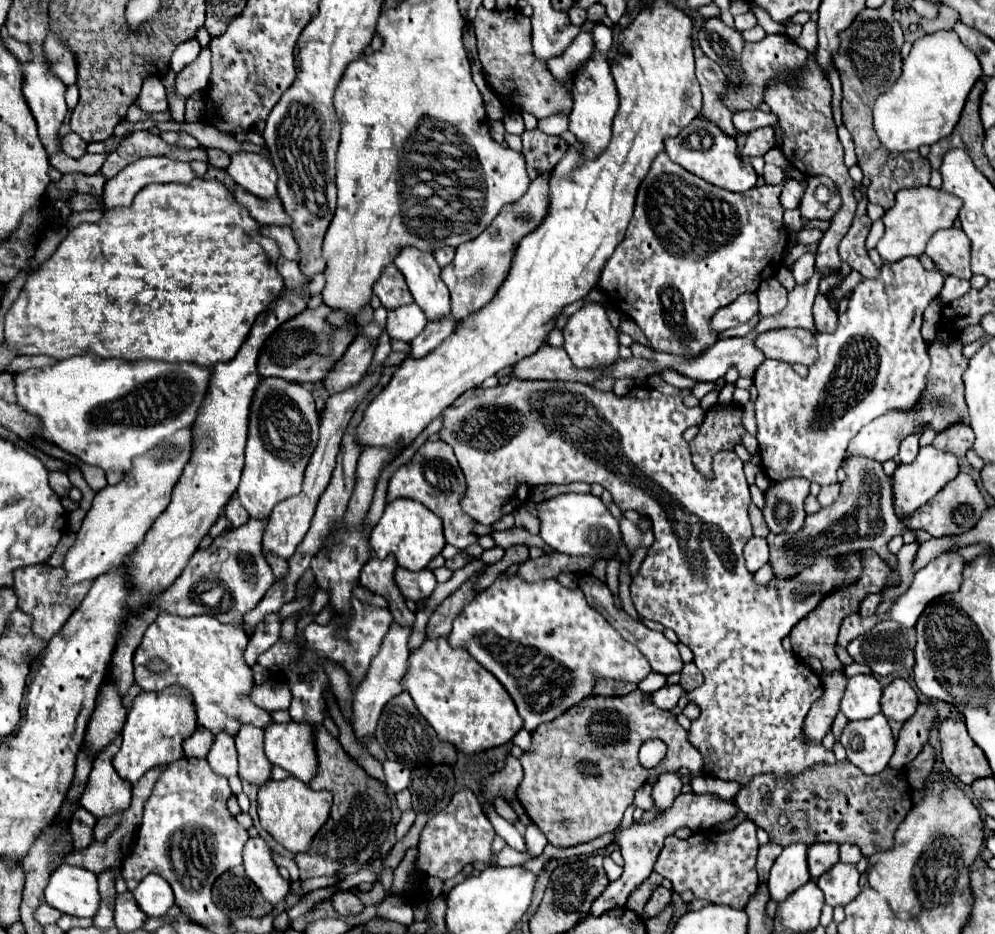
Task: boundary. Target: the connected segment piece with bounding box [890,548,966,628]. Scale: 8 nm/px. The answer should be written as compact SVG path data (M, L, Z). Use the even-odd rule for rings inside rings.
M948 550L946 554L940 554L938 558L930 560L922 570L916 572L916 578L912 582L912 586L908 588L906 594L902 594L898 598L898 602L890 608L890 614L892 614L892 620L900 622L902 626L906 628L912 628L918 620L918 616L922 614L922 610L926 608L926 604L938 596L944 596L944 594L954 594L960 590L960 584L962 584L962 570L964 570L964 558L958 554L958 550Z

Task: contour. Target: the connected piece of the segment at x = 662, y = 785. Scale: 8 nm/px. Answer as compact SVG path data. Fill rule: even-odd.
M664 772L664 774L660 774L660 780L652 788L654 810L658 814L662 814L664 810L668 810L672 806L672 802L676 800L676 796L680 794L680 790L682 790L682 782L680 782L680 776L676 772Z

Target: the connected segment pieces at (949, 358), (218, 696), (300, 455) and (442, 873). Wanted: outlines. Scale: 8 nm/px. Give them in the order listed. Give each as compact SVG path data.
M952 328L950 332L954 334L950 338L950 344L946 344L944 340L940 342L940 338L926 342L928 356L930 356L930 372L926 378L926 390L924 390L918 406L908 412L888 410L880 418L874 418L868 426L864 426L864 430L860 430L856 434L856 438L852 438L850 448L848 448L852 454L862 454L862 456L874 458L878 462L884 462L884 460L894 458L898 454L900 442L910 434L918 434L926 428L930 428L934 432L942 432L956 422L970 424L968 406L964 400L964 380L962 380L962 374L968 368L968 358L962 354L962 340L958 338L958 330Z
M160 612L134 652L136 684L152 692L162 692L170 686L188 688L196 708L198 730L210 730L214 736L220 732L234 736L244 724L266 728L274 724L272 716L250 700L254 674L244 660L248 640L246 632L234 624L222 624L208 616L182 618Z
M264 378L256 388L250 406L250 430L246 442L246 464L236 490L250 518L268 518L272 508L300 494L302 478L310 454L318 442L318 412L314 398L296 382Z
M460 790L452 796L450 804L442 812L438 812L434 818L430 818L428 824L424 826L424 830L420 834L420 844L418 844L416 868L424 876L434 876L434 878L446 880L446 878L454 878L458 872L462 872L462 868L466 864L472 864L474 860L490 860L496 866L522 864L522 862L530 860L532 856L540 856L548 844L544 834L536 828L536 824L528 826L528 852L526 854L520 854L512 848L504 848L502 852L494 854L490 850L492 838L494 838L494 828L492 828L490 820L486 818L484 810L480 810L480 802L478 802L476 794L468 792L468 790Z

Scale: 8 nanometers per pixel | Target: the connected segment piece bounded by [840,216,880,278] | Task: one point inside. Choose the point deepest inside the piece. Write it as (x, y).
(853, 250)

